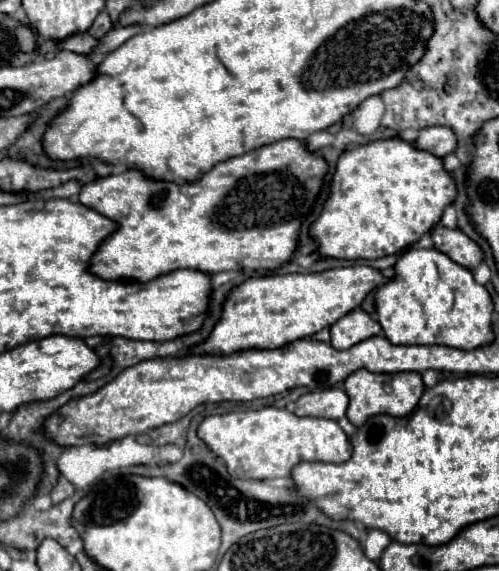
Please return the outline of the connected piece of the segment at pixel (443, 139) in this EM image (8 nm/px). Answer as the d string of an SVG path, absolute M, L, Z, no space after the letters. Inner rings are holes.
M430 126L420 130L418 138L414 140L414 146L418 150L426 150L434 156L446 156L450 152L454 152L454 132L450 132L450 128L442 128L442 126Z

